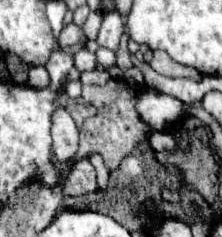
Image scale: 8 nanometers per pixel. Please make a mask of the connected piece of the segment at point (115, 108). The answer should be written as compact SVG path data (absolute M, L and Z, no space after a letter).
M108 80L102 86L102 104L100 104L100 112L94 118L88 118L80 130L80 150L76 152L76 156L68 162L68 164L58 164L60 172L66 172L74 162L88 158L88 154L100 152L104 154L104 160L108 162L110 170L116 170L118 164L122 162L124 156L128 156L132 152L132 148L148 134L150 136L150 144L154 150L172 150L172 134L170 132L156 132L152 126L148 126L146 122L140 120L140 116L134 110L134 96L136 96L136 88L132 88L128 82L124 80Z

